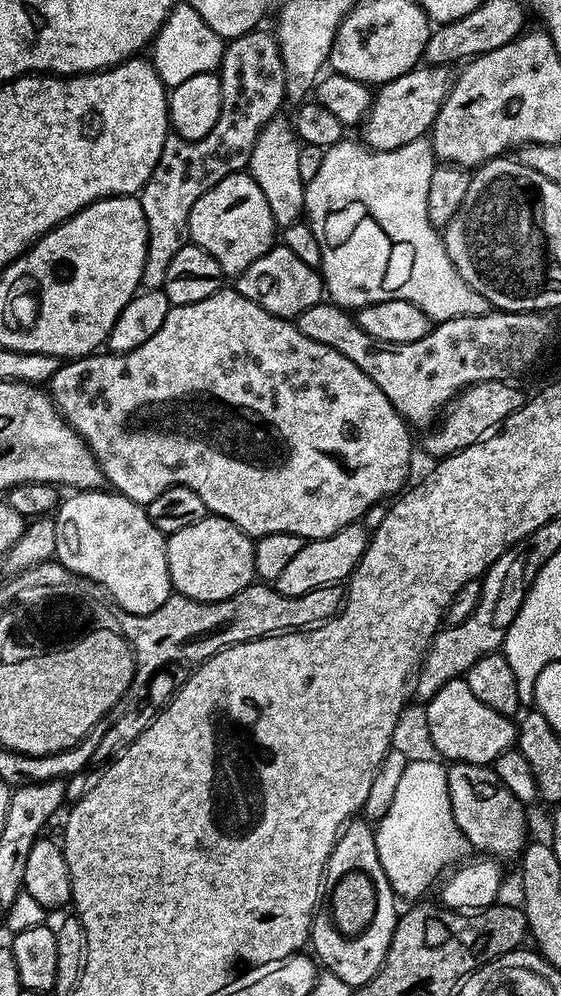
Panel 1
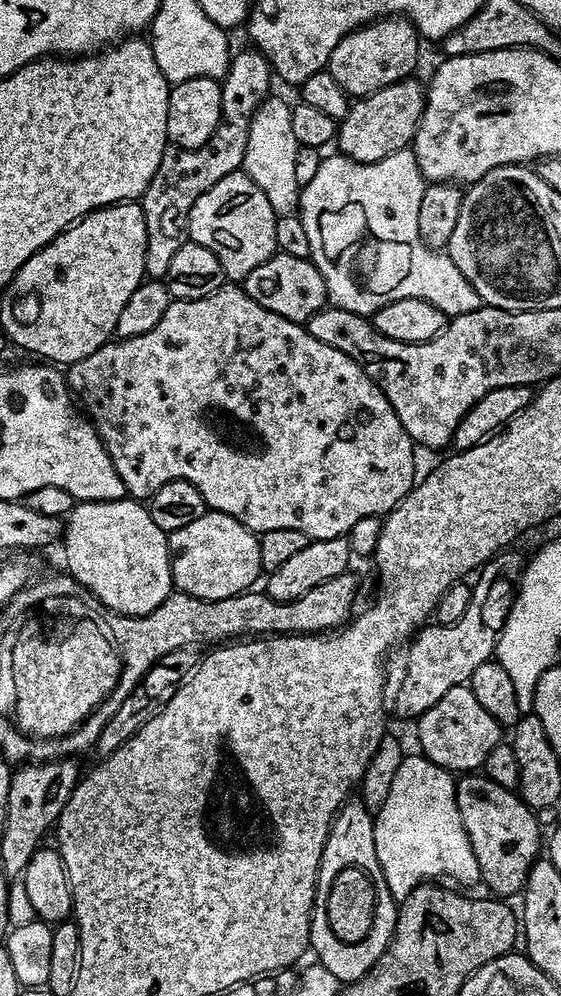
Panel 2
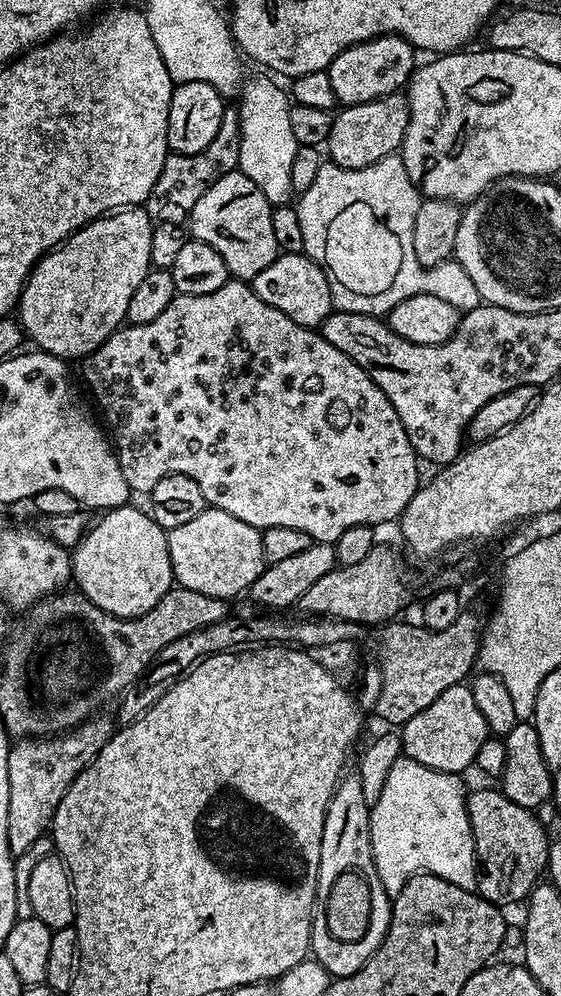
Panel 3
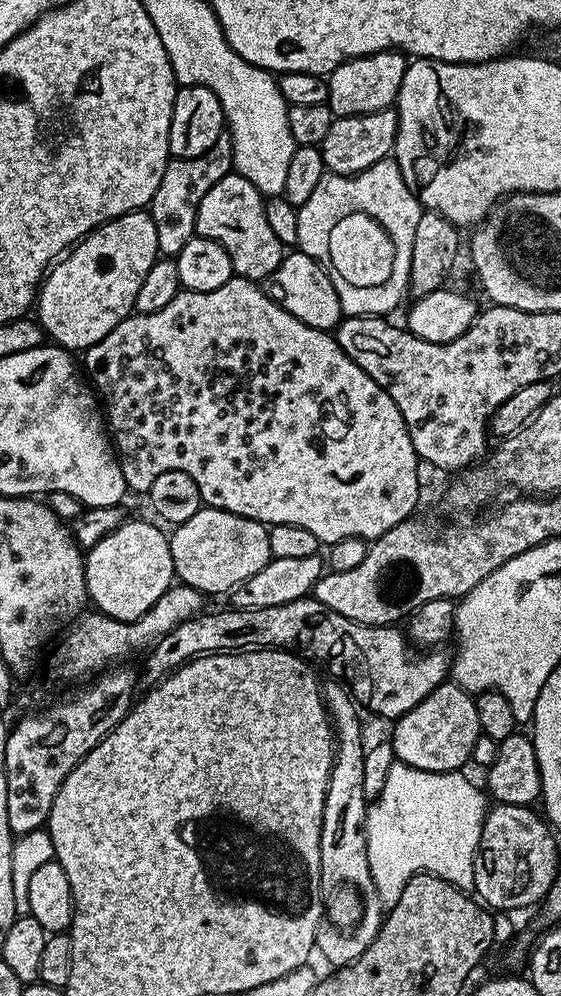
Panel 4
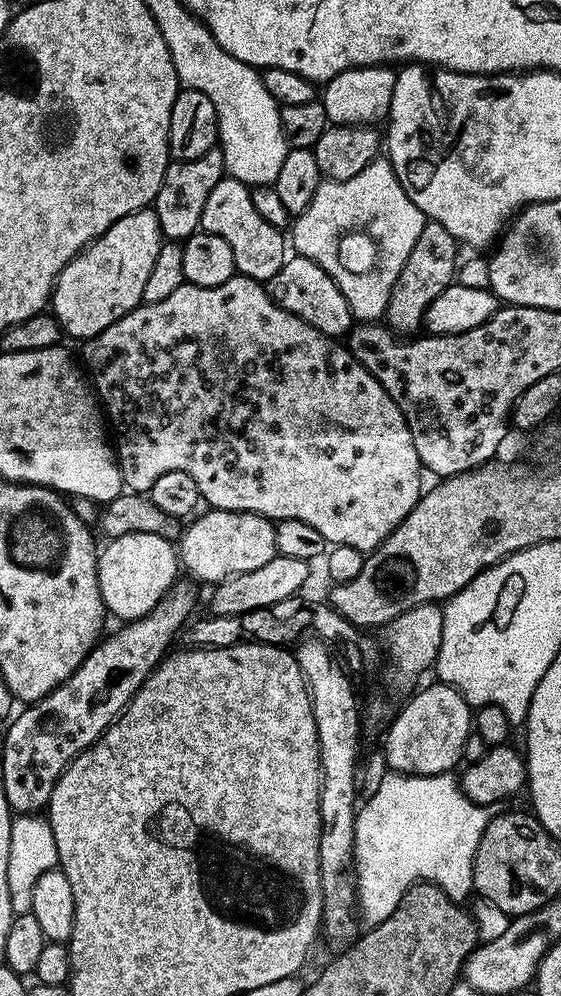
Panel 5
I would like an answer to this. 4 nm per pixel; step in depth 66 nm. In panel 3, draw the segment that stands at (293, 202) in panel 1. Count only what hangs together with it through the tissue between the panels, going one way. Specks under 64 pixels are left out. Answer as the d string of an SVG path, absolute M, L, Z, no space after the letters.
M252 80L244 88L240 96L238 111L240 114L240 151L239 171L254 182L266 194L269 204L284 206L293 199L290 186L290 166L294 162L294 154L298 147L294 133L290 127L290 96L272 80Z

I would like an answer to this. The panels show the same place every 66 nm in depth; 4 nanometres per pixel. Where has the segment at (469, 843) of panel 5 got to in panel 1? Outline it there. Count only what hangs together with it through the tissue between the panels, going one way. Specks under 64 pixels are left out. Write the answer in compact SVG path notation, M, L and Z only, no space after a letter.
M439 759L408 762L394 789L394 803L386 810L386 818L375 825L374 831L382 870L397 897L401 901L408 900L404 902L419 901L423 897L420 895L443 868L459 865L470 852L468 839L454 822L448 770Z

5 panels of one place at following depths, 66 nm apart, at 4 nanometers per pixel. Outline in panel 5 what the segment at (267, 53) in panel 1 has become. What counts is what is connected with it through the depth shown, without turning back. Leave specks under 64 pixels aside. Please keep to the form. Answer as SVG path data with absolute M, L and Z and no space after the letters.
M219 146L206 150L206 154L198 158L172 160L168 163L166 174L162 174L162 186L158 186L154 201L160 235L165 241L183 242L201 231L202 209L206 207L206 198L210 198L210 190L214 190L214 186L218 186L218 182L225 176L224 155Z

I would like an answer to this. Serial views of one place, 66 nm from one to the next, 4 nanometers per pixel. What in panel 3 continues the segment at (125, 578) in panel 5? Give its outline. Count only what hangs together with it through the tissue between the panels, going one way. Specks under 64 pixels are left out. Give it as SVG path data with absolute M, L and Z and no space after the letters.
M132 507L107 509L101 515L104 517L97 524L95 521L89 527L80 540L79 546L71 553L72 580L80 587L77 589L94 606L127 620L146 614L146 610L153 608L174 584L167 531L160 528L158 522L153 520L145 509L143 512L140 508Z

